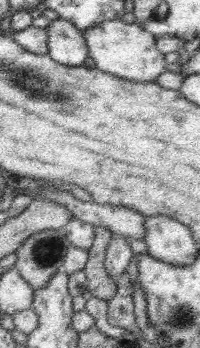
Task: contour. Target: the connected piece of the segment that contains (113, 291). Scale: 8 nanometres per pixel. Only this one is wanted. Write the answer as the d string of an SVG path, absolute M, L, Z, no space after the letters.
M97 227L95 245L90 249L90 260L84 269L88 273L90 290L101 301L110 303L119 293L119 286L106 265L107 248L115 233L108 227Z

